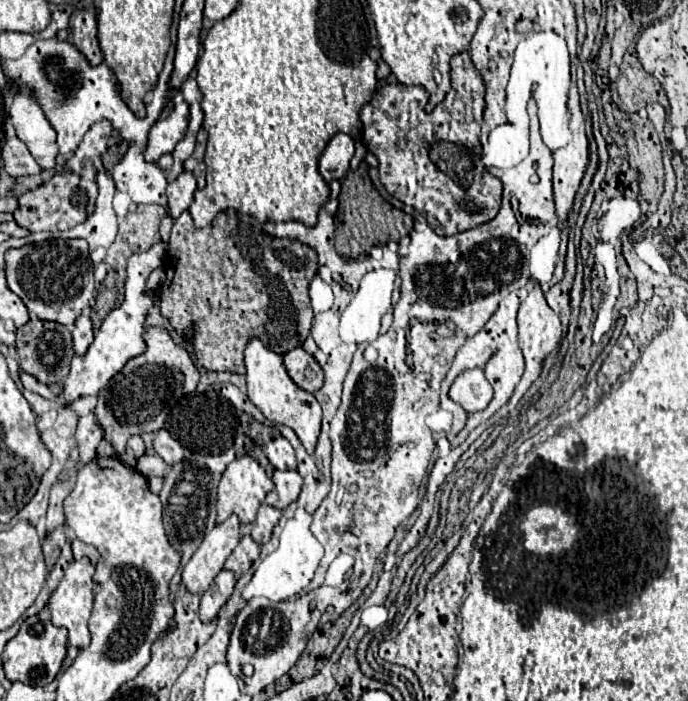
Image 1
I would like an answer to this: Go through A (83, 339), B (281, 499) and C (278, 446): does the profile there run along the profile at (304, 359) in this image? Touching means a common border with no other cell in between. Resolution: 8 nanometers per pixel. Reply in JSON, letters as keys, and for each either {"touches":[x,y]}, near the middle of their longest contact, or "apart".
{"A":"apart","B":"apart","C":"apart"}

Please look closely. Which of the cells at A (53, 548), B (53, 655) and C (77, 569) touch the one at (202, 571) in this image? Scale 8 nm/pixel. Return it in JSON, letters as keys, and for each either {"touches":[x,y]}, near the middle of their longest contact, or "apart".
{"A":"apart","B":"apart","C":"apart"}

